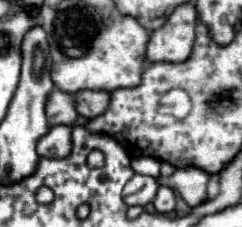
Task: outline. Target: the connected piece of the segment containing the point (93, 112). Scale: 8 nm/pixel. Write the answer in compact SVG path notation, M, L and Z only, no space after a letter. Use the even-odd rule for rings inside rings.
M79 91L75 93L75 109L81 117L93 119L99 117L109 105L107 91Z

